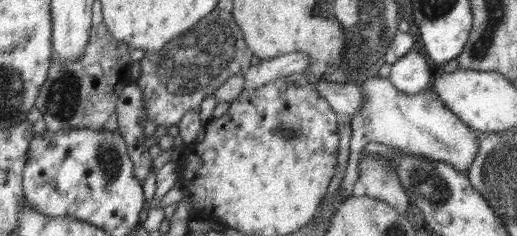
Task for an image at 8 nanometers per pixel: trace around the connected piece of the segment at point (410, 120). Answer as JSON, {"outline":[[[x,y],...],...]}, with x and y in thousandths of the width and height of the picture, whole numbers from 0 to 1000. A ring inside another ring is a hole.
{"outline":[[[735,314],[698,347],[694,369],[702,390],[702,436],[679,500],[675,691],[656,788],[660,835],[671,843],[681,822],[694,763],[694,678],[714,602],[733,602],[779,653],[799,653],[836,686],[865,686],[890,729],[907,720],[923,657],[923,564],[851,424],[838,373],[824,373],[809,398],[781,398],[752,331]]]}

